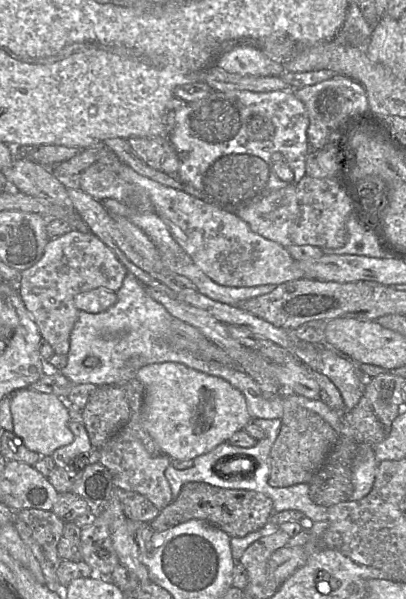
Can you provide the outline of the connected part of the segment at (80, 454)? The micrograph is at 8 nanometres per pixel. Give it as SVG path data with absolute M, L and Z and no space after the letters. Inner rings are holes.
M70 420L69 428L74 434L73 442L56 449L52 458L56 466L83 471L90 464L89 456L94 448L82 422Z

